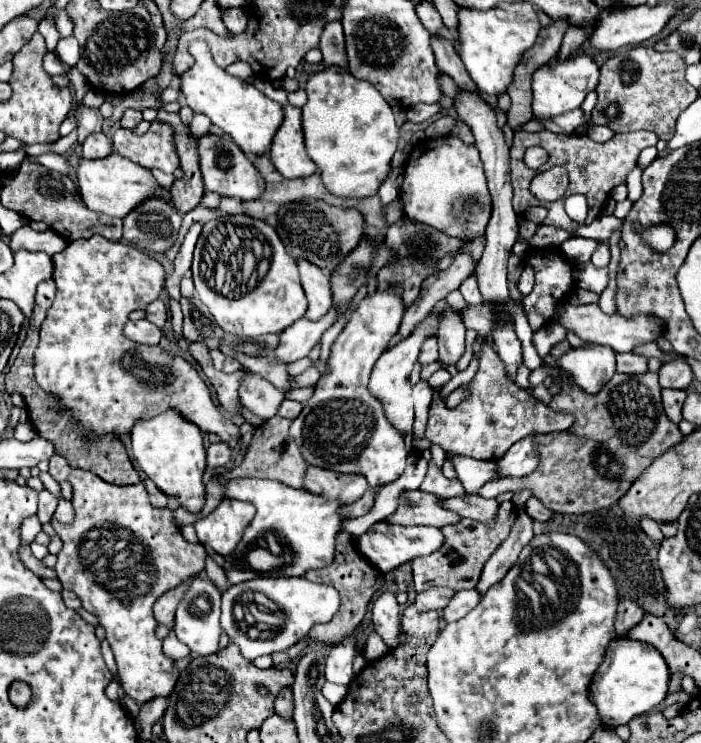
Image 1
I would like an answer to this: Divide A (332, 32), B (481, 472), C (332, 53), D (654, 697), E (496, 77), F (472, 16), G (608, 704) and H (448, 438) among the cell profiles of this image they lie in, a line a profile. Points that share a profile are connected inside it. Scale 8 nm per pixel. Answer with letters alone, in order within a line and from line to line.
A C
B
D G
E F
H

